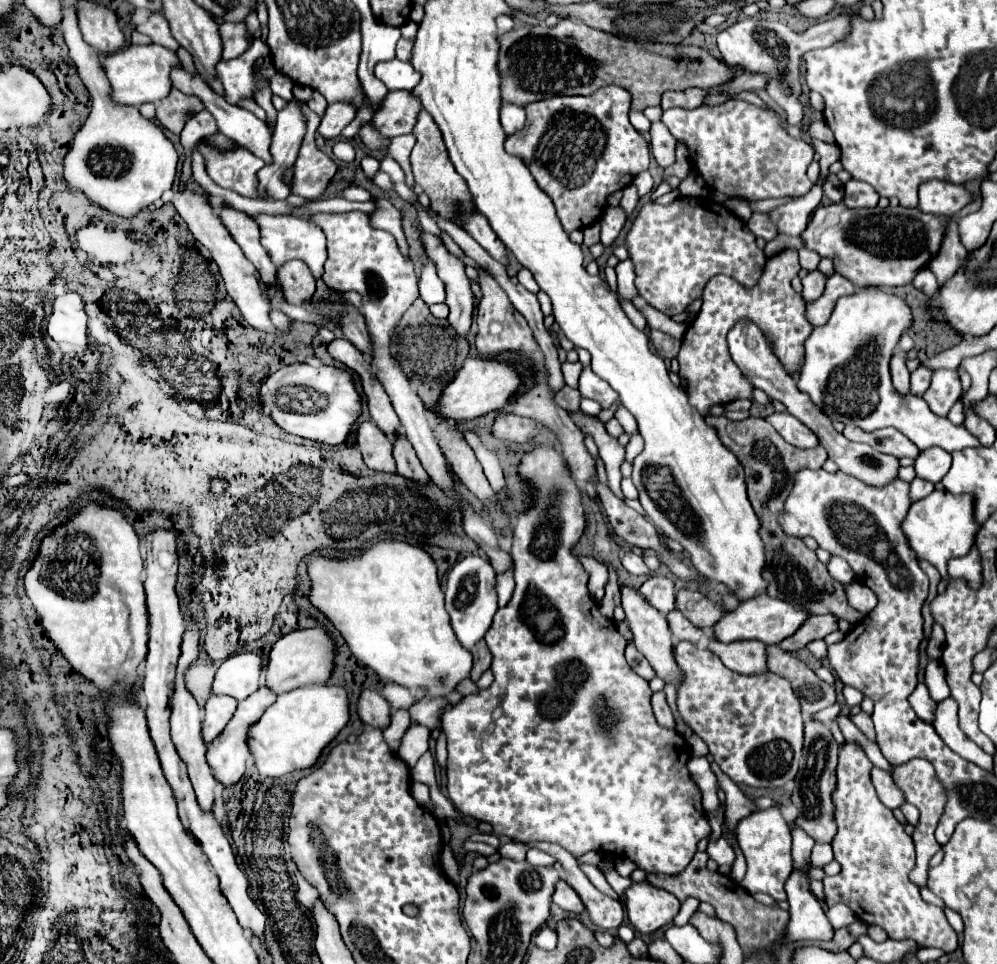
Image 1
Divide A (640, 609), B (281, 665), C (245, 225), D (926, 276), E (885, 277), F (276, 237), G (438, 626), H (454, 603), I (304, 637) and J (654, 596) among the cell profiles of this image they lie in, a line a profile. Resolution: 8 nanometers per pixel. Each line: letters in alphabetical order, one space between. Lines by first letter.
A
B I
C
D
E
F
G
H
J

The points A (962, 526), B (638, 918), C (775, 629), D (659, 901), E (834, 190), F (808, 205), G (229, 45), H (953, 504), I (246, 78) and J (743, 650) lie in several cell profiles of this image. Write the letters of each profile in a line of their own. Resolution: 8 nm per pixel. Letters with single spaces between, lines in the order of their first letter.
A H
B D
C
E
F
G
I
J

